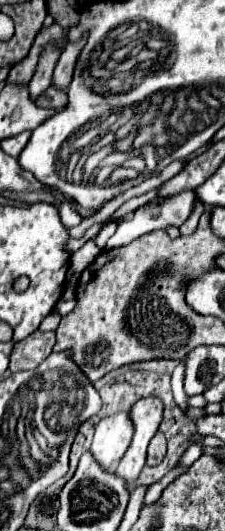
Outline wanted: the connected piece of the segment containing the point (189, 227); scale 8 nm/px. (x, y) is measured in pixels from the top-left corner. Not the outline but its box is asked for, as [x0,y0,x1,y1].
[181,201,205,235]

